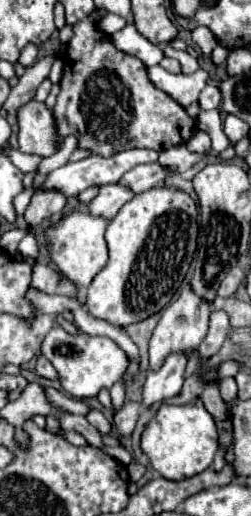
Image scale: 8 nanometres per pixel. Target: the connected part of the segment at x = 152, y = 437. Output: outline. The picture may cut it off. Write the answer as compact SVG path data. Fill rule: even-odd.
M193 403L161 405L141 435L141 449L149 459L151 469L155 469L165 479L181 481L211 467L219 449L217 425L205 407Z

